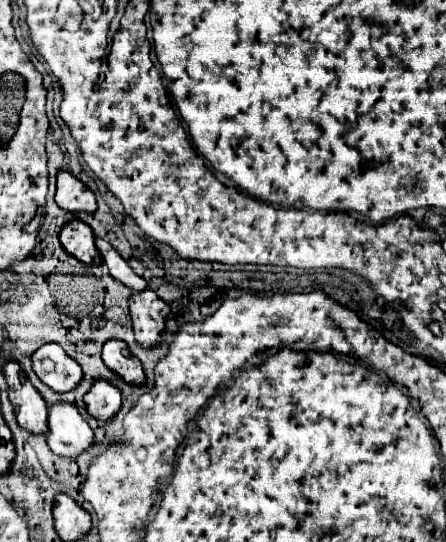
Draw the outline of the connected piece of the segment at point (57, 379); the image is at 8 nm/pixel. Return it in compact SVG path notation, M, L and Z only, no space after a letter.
M44 344L32 354L34 372L38 378L56 392L72 390L82 380L82 370L76 360L72 360L62 346Z

